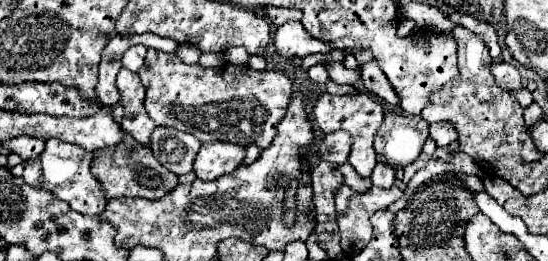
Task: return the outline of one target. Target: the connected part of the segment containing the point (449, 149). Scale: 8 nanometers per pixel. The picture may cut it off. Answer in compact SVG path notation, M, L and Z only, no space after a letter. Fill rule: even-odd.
M459 142L441 146L435 150L433 158L427 162L427 166L423 170L419 170L405 188L405 194L413 194L425 180L443 174L443 172L457 172L457 174L469 174L469 176L479 176L481 168L475 164L475 160L471 160L471 156L467 156L465 152L459 150Z

